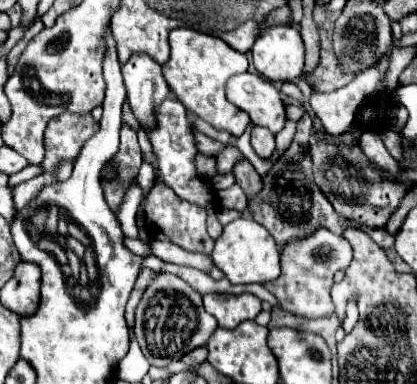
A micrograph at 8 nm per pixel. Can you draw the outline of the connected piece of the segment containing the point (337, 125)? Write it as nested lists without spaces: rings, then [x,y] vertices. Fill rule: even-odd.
[[[384,56],[382,64],[376,64],[368,68],[366,72],[358,74],[350,84],[330,92],[330,94],[320,94],[314,92],[310,96],[310,108],[314,110],[316,116],[320,116],[324,128],[330,134],[344,134],[346,128],[354,122],[360,104],[364,104],[376,90],[378,82],[382,80],[386,68],[388,68],[390,56]]]

